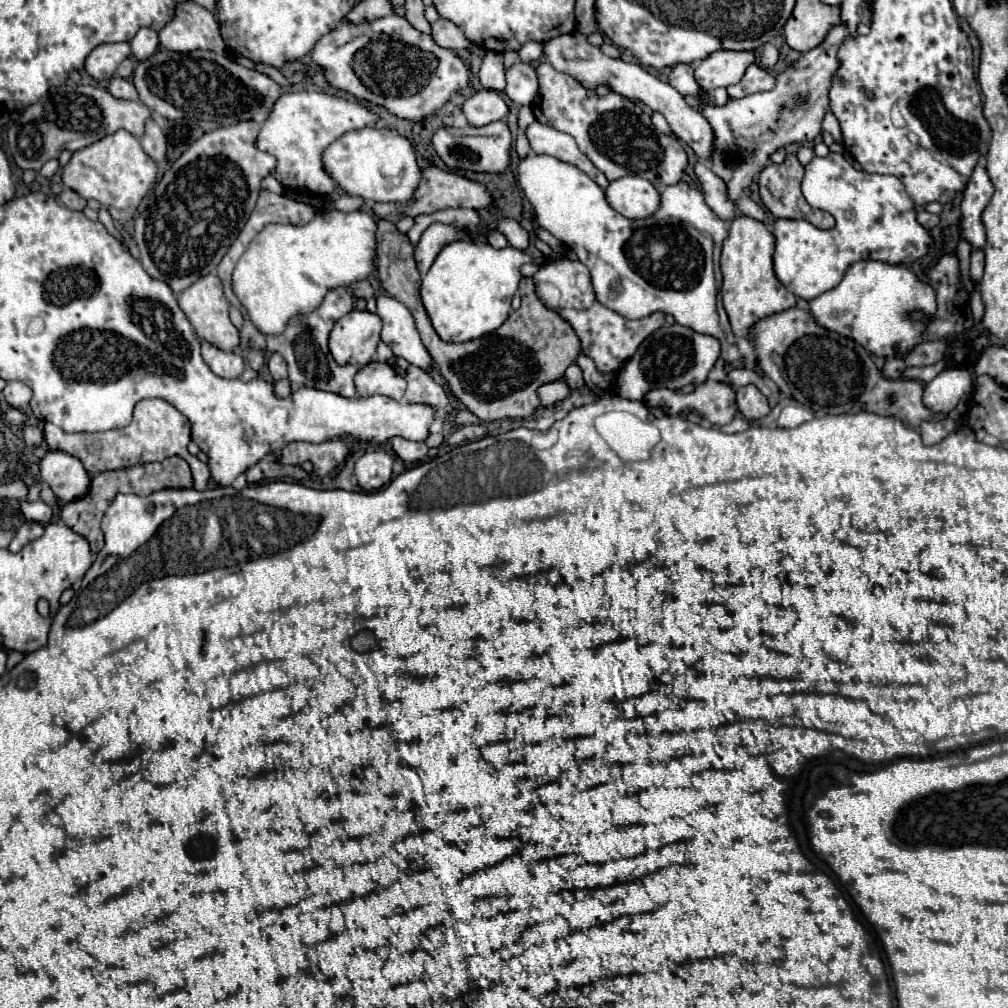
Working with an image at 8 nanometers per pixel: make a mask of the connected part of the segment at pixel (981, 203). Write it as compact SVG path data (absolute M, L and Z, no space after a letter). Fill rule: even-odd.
M976 166L960 202L960 236L970 242L972 252L984 248L986 230L982 224L982 212L994 194L994 186L982 166Z

